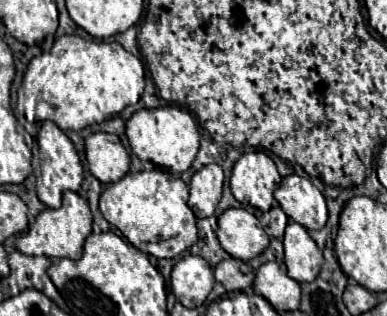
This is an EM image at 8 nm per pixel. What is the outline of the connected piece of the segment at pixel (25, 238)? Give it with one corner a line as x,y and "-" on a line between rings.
64,192
62,206
58,210
46,208
36,216
36,222
16,238
16,248
28,256
48,256
48,258
72,258
82,256
84,240
92,232
92,214
88,202
76,192

